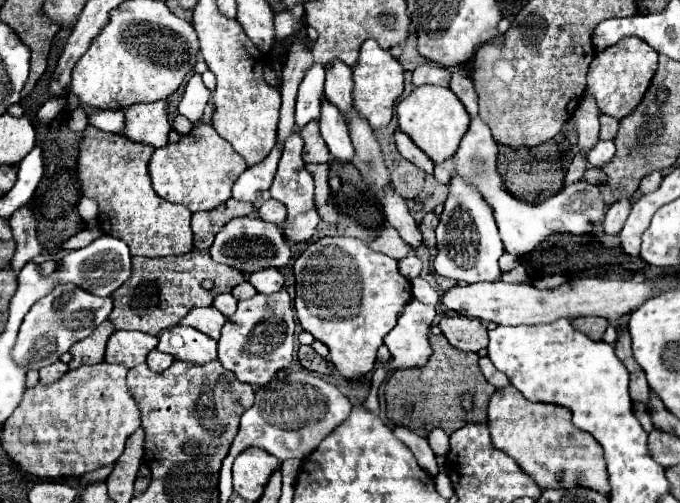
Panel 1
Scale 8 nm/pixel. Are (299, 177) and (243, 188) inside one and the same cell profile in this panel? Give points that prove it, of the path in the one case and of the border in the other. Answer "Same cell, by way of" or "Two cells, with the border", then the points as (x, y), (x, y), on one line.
Two cells, with the border (269, 191), (270, 187), (272, 186), (273, 180), (275, 179), (277, 168), (282, 156), (282, 145)

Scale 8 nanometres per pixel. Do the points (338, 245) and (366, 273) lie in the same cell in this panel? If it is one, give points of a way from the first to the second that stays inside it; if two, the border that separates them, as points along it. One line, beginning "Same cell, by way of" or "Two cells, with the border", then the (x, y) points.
Same cell, by way of (360, 252)

